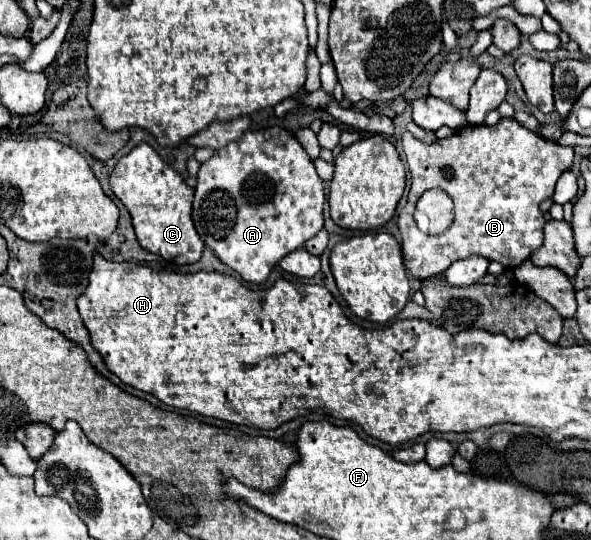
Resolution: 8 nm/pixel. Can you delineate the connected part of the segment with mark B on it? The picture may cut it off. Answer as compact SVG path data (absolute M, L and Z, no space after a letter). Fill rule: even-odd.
M501 118L495 126L463 126L453 136L437 140L433 144L419 142L409 132L403 134L403 152L411 172L411 190L405 208L399 214L397 226L401 230L401 248L403 248L403 264L409 274L417 280L441 274L449 264L469 256L483 256L491 262L503 264L507 270L525 262L541 244L543 244L543 212L539 204L545 198L553 196L557 178L571 168L573 164L573 146L561 146L553 140L547 140L525 126L521 126L515 118ZM429 188L445 190L455 204L455 220L451 228L439 236L423 234L413 222L413 210L421 194Z

